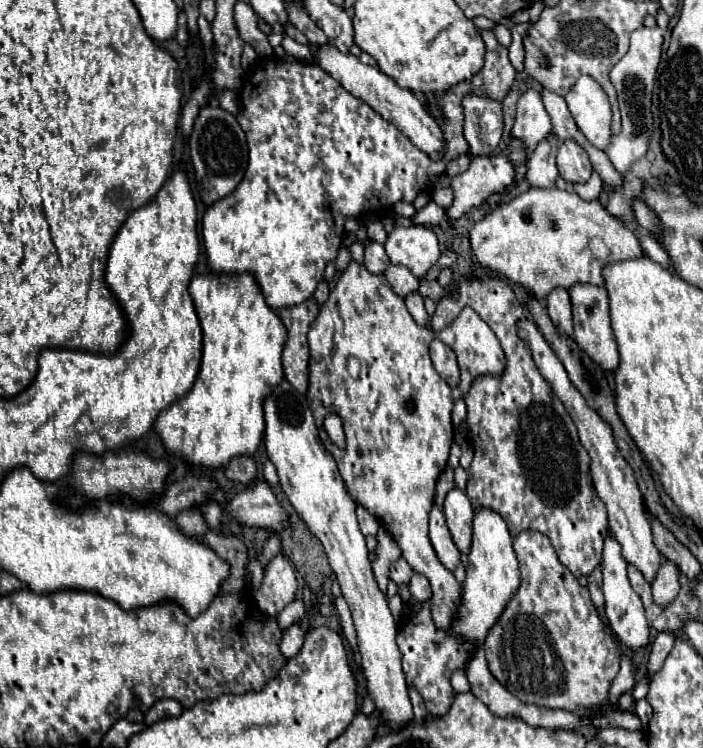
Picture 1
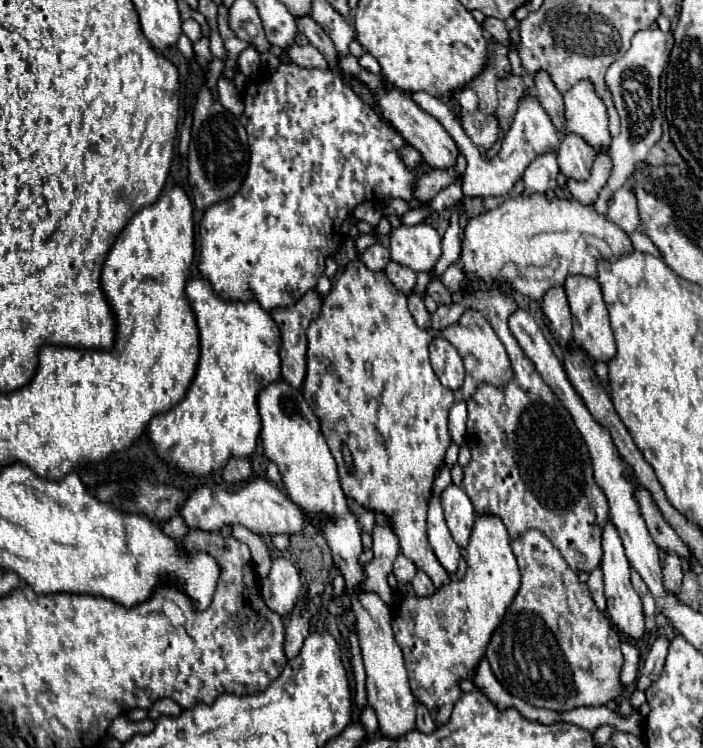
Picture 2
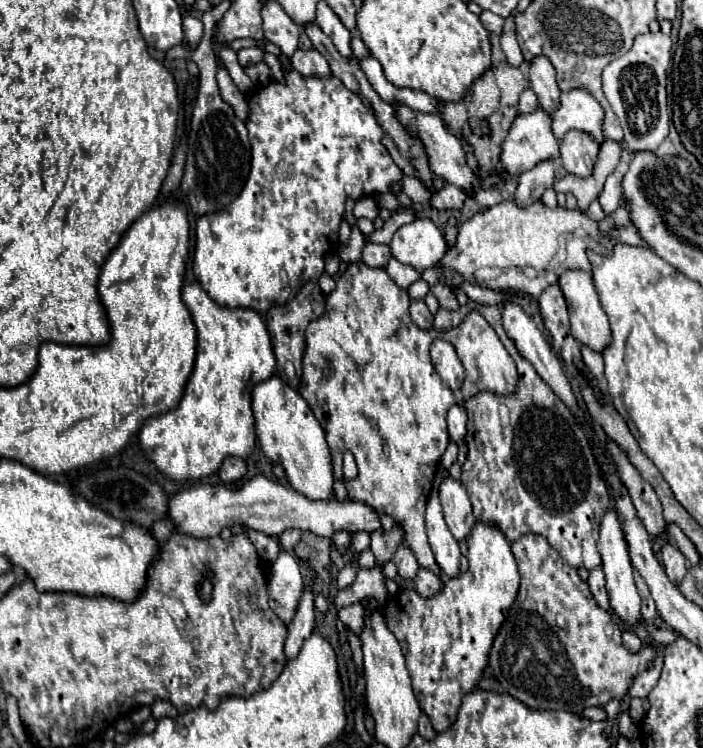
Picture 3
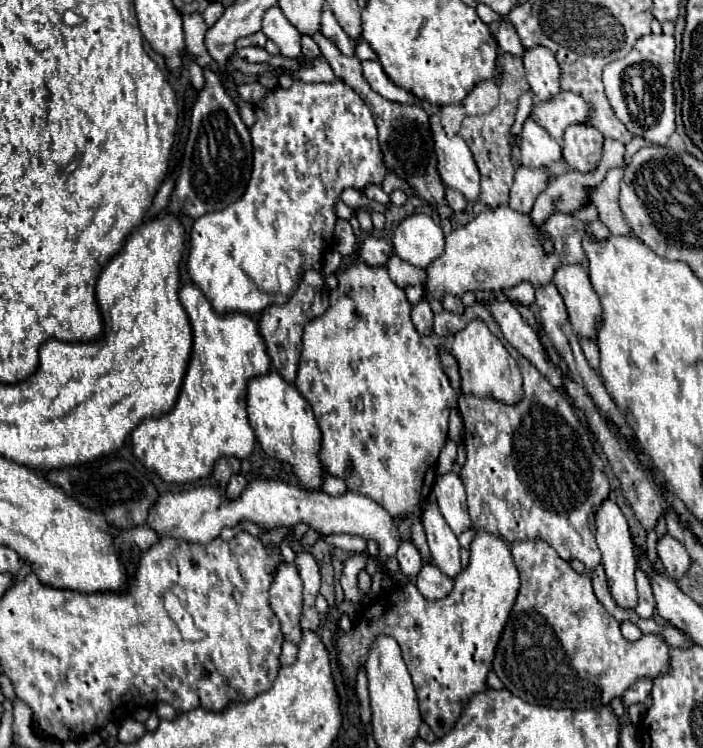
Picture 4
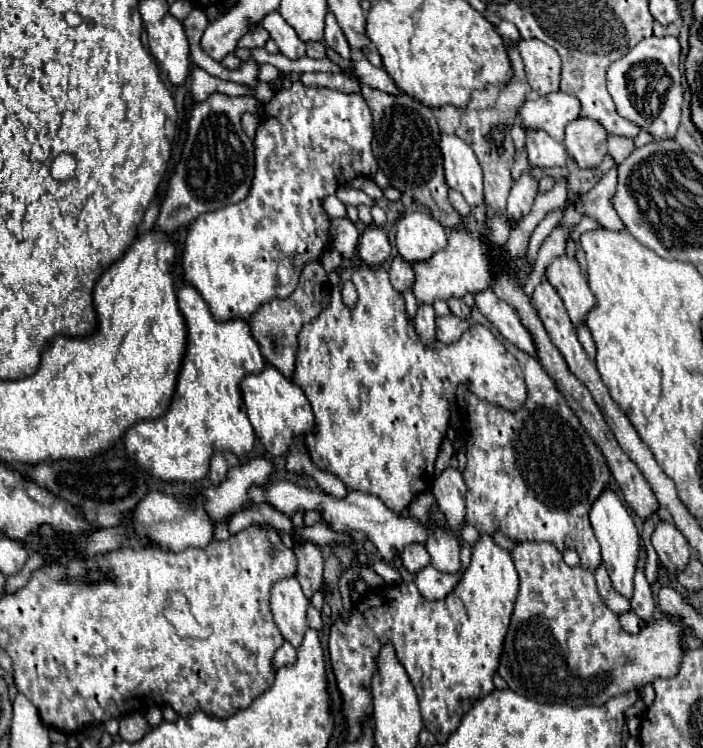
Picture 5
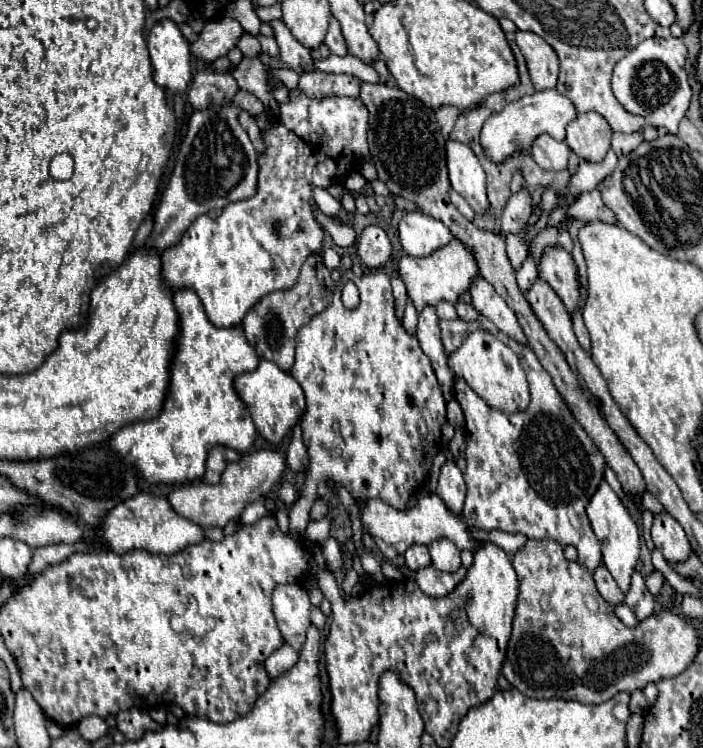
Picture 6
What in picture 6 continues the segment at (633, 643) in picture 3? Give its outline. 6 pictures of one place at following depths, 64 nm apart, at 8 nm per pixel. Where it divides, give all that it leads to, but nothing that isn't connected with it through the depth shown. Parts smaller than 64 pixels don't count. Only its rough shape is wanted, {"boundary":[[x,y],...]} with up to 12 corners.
{"boundary":[[616,604],[614,612],[624,624],[636,626],[636,616],[632,616],[626,604]]}

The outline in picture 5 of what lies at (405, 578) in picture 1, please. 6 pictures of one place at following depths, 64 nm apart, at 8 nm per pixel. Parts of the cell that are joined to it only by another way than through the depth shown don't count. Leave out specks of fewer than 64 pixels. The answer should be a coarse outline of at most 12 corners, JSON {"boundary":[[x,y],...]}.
{"boundary":[[422,544],[404,548],[402,562],[408,572],[416,574],[430,564]]}

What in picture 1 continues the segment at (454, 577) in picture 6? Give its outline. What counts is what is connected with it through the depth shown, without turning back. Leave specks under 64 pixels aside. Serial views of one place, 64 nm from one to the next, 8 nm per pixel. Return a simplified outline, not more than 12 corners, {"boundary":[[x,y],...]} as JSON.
{"boundary":[[414,574],[410,592],[420,602],[430,600],[428,578]]}

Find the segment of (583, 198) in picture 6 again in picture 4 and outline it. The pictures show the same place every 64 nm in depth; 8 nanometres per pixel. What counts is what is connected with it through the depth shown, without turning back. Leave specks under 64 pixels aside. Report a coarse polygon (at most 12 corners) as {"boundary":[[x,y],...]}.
{"boundary":[[610,168],[588,202],[610,234],[628,236],[620,216],[620,168]]}

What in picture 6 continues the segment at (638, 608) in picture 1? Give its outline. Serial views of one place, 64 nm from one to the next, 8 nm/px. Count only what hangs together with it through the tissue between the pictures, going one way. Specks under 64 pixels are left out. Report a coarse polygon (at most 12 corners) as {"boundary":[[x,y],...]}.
{"boundary":[[606,480],[586,506],[602,558],[628,592],[636,522]]}

